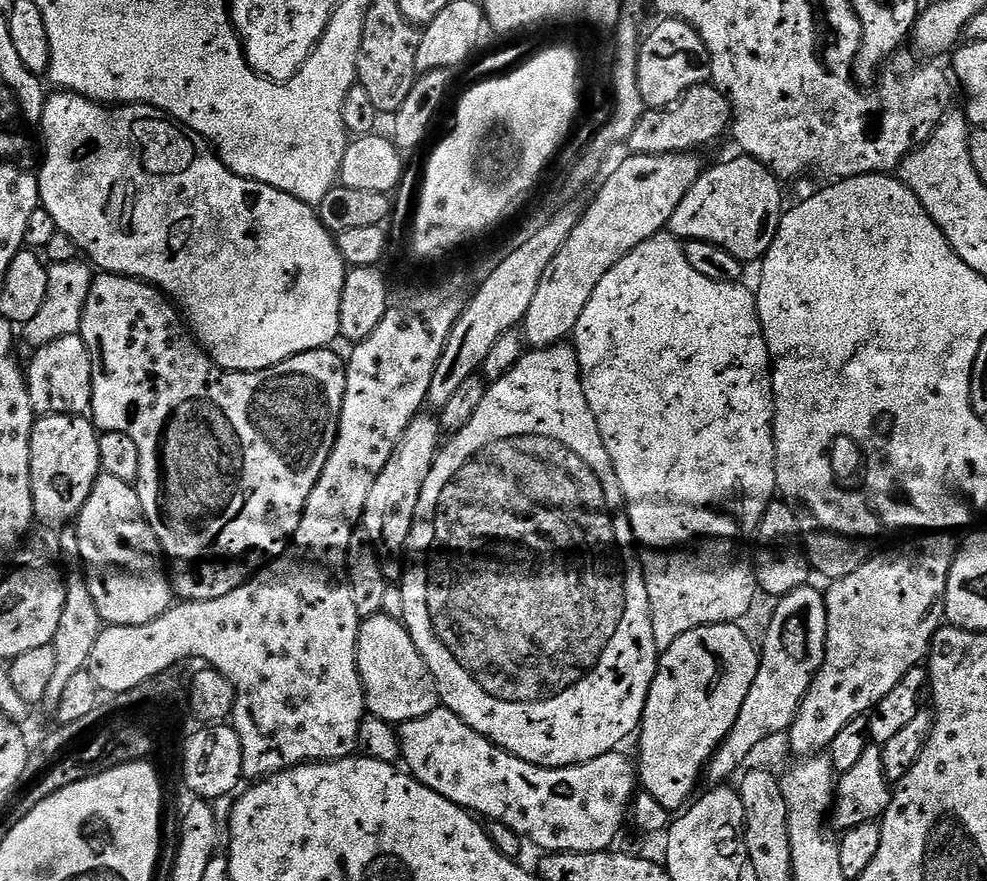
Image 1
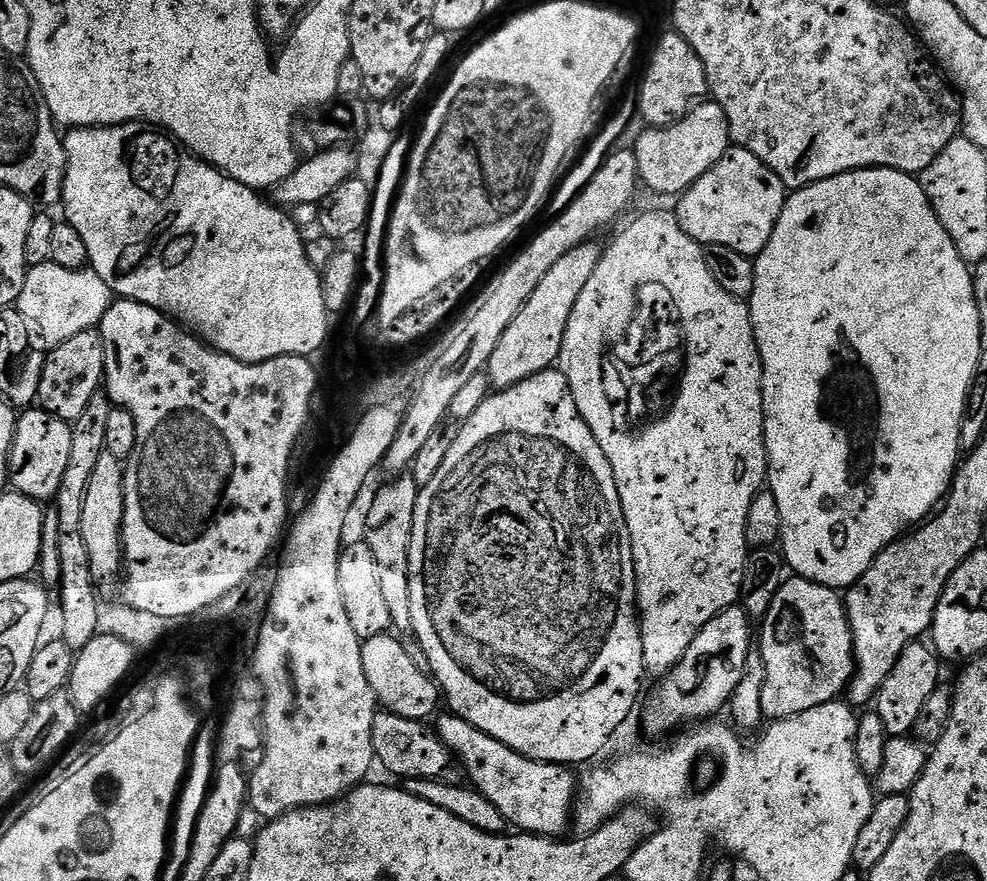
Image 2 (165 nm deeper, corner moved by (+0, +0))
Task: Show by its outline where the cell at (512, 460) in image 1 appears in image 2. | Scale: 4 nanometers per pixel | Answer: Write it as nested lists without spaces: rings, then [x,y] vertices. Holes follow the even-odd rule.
[[[555,367],[548,368],[545,372],[534,374],[522,382],[503,390],[493,391],[470,414],[468,420],[459,425],[454,446],[450,446],[450,454],[446,454],[446,462],[442,462],[438,474],[434,474],[433,481],[420,488],[420,497],[414,510],[414,530],[412,531],[412,541],[410,542],[410,615],[414,617],[412,632],[416,640],[420,643],[420,648],[424,651],[424,656],[428,659],[426,668],[434,677],[446,704],[449,704],[451,711],[457,716],[461,716],[470,726],[482,730],[482,734],[490,734],[498,742],[510,746],[519,756],[525,756],[531,760],[540,760],[543,764],[562,764],[573,766],[572,764],[584,764],[587,760],[592,760],[608,744],[608,739],[623,726],[628,720],[628,715],[636,708],[636,699],[640,696],[640,687],[644,684],[646,669],[644,666],[644,651],[642,650],[642,638],[640,637],[640,622],[638,619],[638,605],[636,602],[636,571],[634,570],[634,558],[632,557],[632,543],[630,534],[626,526],[626,518],[622,514],[622,502],[618,498],[618,486],[614,482],[614,474],[610,470],[610,462],[606,454],[602,454],[602,446],[598,446],[598,438],[586,426],[582,414],[578,410],[578,402],[574,402],[574,394],[566,382],[566,378]]]

